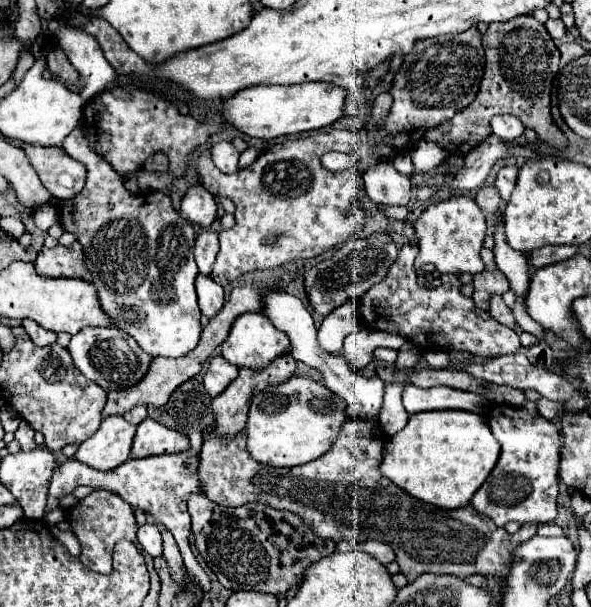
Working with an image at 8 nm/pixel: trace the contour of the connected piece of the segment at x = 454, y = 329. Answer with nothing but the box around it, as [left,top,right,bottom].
[358,244,522,358]

